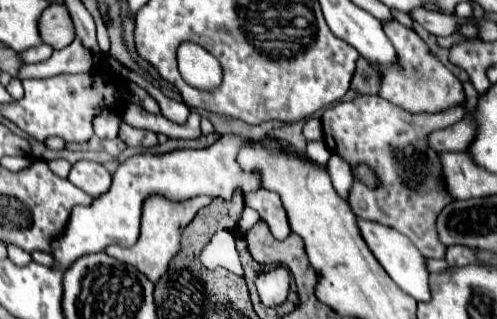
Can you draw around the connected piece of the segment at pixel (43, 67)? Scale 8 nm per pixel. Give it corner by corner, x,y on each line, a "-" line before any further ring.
75,36
73,44
67,48
53,52
53,56
43,62
43,64
25,64
17,78
27,80
27,78
51,78
57,74
79,74
79,72
89,72
93,68
93,54
91,50
81,44
81,40

